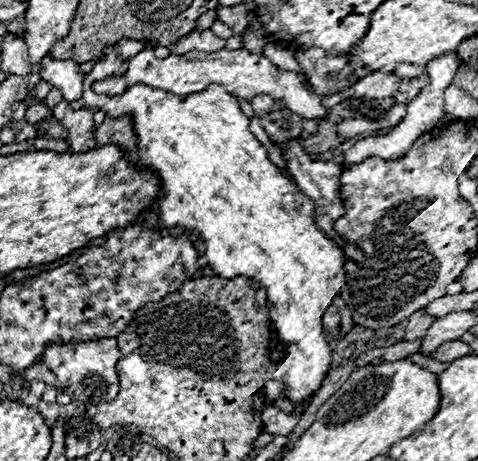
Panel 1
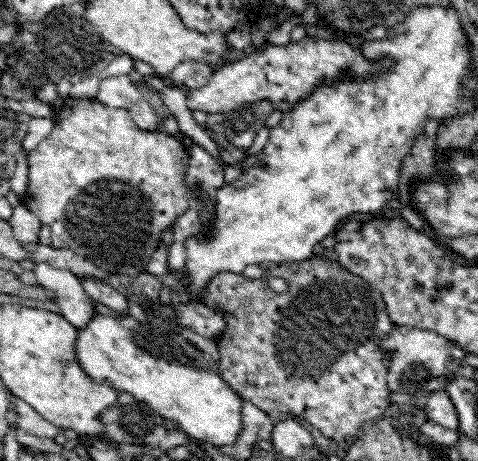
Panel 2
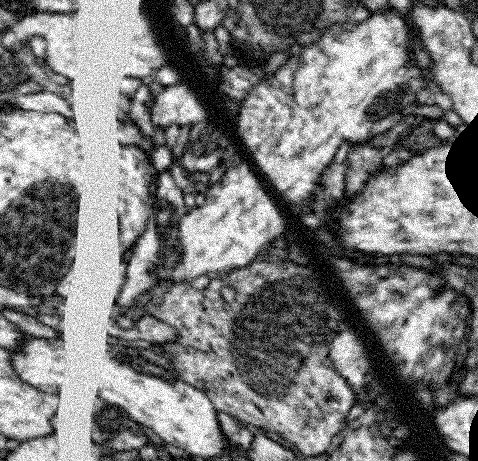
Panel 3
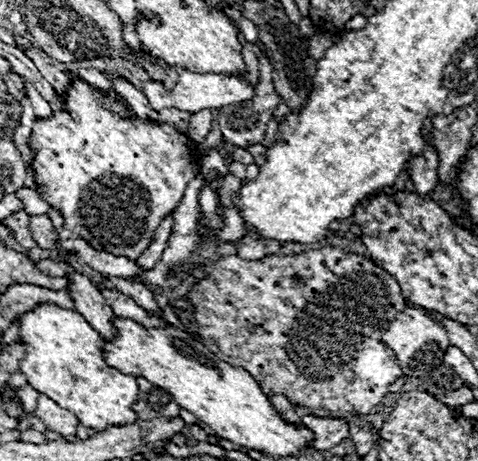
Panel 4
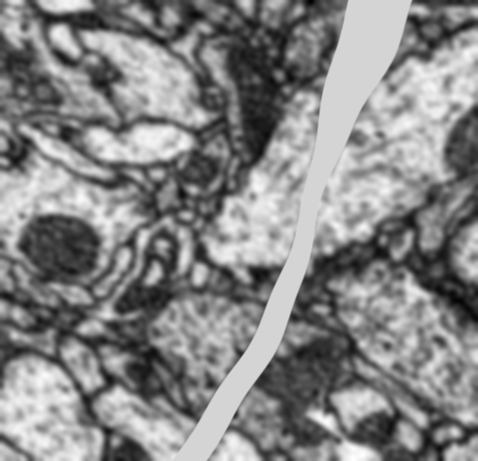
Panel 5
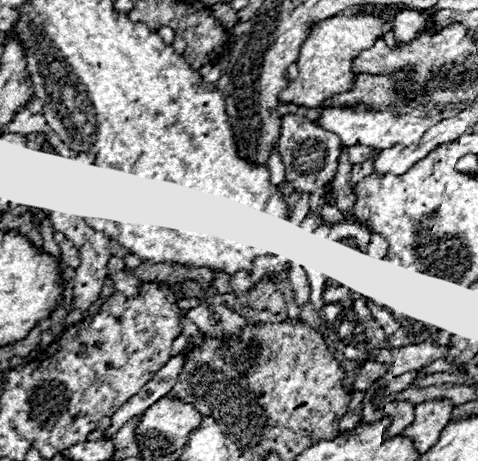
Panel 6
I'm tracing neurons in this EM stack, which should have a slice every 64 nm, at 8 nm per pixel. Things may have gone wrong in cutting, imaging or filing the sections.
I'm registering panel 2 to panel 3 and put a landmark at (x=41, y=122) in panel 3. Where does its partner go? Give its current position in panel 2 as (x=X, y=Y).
(x=105, y=115)

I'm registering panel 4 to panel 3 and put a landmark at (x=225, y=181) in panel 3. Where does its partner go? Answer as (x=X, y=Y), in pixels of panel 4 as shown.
(x=275, y=150)

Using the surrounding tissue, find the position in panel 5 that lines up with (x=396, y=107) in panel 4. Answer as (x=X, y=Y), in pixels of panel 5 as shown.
(x=381, y=167)

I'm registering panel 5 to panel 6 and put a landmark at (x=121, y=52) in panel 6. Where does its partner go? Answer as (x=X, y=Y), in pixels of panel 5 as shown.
(x=430, y=79)

